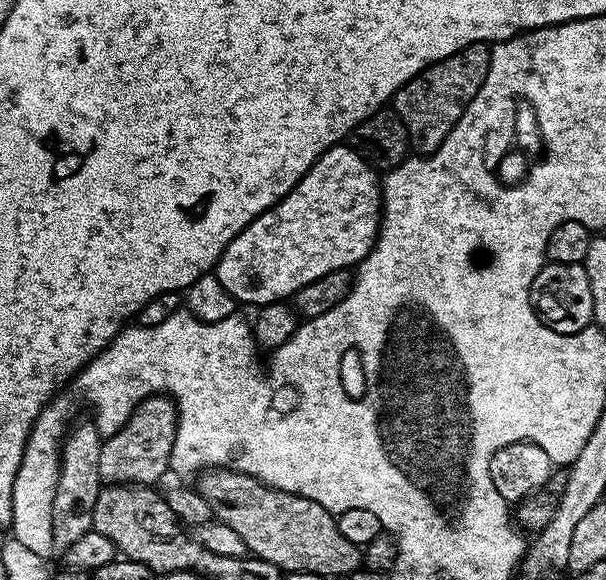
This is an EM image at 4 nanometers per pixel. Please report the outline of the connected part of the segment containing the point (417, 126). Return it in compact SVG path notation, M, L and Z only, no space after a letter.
M472 44L458 50L445 60L426 66L417 76L413 76L394 96L393 109L405 124L411 141L411 150L416 155L426 156L439 149L440 144L463 115L463 109L477 96L485 76L489 72L491 51L486 45Z

